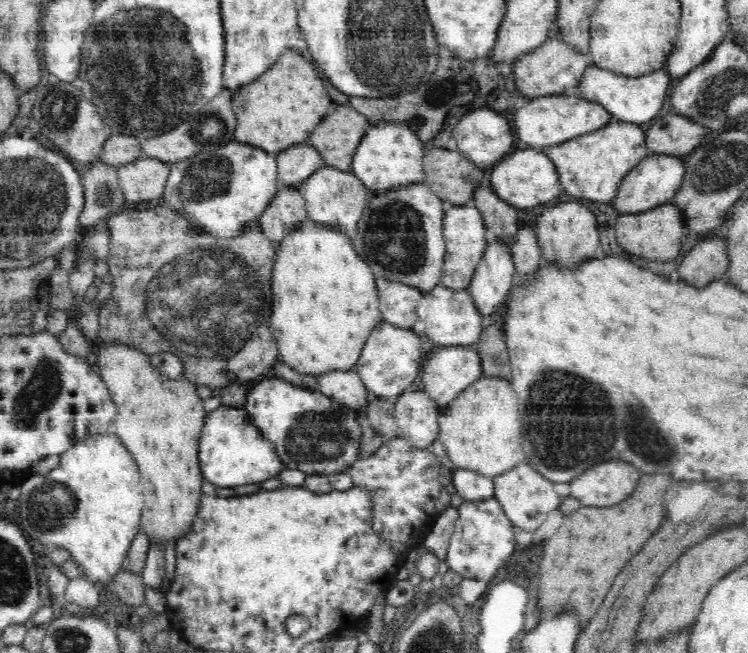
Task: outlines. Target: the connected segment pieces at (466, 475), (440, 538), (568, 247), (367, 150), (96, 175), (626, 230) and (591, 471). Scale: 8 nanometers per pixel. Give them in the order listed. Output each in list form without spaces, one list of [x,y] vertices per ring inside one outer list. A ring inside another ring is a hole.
[[[447,469],[457,494],[465,501],[489,499],[494,496],[493,477],[487,477],[466,469]]]
[[[448,505],[437,517],[431,532],[425,537],[422,544],[440,561],[447,558],[449,544],[454,532],[454,525],[458,520],[459,512],[454,506]]]
[[[566,198],[562,204],[551,206],[545,209],[534,226],[538,245],[542,249],[541,261],[554,264],[562,264],[562,266],[578,266],[576,262],[580,260],[588,260],[594,258],[596,250],[598,250],[599,226],[596,215],[590,208],[583,204],[578,204],[572,199]]]
[[[376,121],[366,131],[351,160],[350,171],[372,193],[402,188],[406,184],[425,181],[423,158],[424,146],[416,129],[394,121]]]
[[[100,161],[93,162],[90,168],[84,174],[84,208],[80,214],[79,223],[82,228],[88,232],[99,222],[105,221],[108,217],[125,210],[124,193],[119,184],[117,168]]]
[[[670,202],[644,212],[620,214],[615,226],[618,244],[626,252],[646,260],[658,261],[671,261],[680,254],[686,236],[685,229],[682,211]]]
[[[621,460],[606,461],[604,464],[588,468],[571,480],[570,495],[578,498],[582,507],[609,507],[631,495],[641,475],[640,470],[632,463]]]

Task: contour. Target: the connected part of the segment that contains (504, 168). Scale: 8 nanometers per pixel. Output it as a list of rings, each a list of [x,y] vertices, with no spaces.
[[[528,148],[528,150],[518,150],[508,156],[494,166],[490,178],[490,185],[496,195],[508,204],[517,209],[534,208],[563,194],[556,166],[550,157],[546,156],[546,153],[536,150],[536,148]]]

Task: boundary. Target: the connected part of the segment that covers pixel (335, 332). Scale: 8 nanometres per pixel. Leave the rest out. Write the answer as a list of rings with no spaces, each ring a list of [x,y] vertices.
[[[309,218],[304,219],[282,239],[276,247],[271,276],[274,308],[270,316],[270,328],[278,342],[280,361],[302,374],[316,376],[335,370],[353,370],[370,333],[383,321],[376,292],[376,276],[368,268],[368,264],[354,249],[351,238],[330,225],[316,223]]]

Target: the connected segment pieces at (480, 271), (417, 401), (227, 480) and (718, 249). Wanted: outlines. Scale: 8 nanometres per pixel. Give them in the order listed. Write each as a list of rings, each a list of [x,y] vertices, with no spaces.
[[[491,236],[467,288],[487,322],[498,306],[506,304],[515,283],[511,247]]]
[[[408,389],[397,396],[393,408],[394,430],[416,448],[430,447],[439,436],[441,416],[426,391]]]
[[[224,407],[207,412],[199,440],[200,470],[215,486],[240,486],[276,477],[286,467],[280,462],[274,445],[252,424],[243,408]]]
[[[711,233],[701,237],[701,241],[687,252],[678,266],[676,279],[700,288],[723,280],[728,266],[730,259],[726,243]]]

